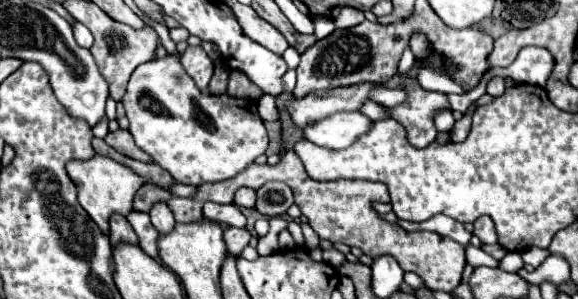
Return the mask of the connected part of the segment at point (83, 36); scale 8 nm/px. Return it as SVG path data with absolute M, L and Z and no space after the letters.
M73 22L71 24L71 28L73 28L73 34L75 34L75 40L79 42L79 46L87 46L87 48L91 48L91 44L93 44L93 34L89 32L89 28L85 28L81 22Z

